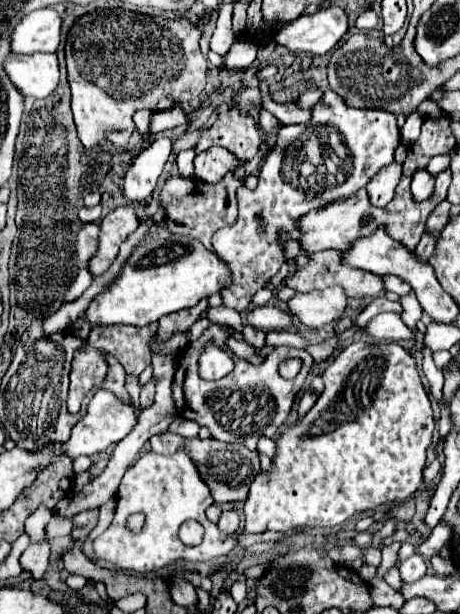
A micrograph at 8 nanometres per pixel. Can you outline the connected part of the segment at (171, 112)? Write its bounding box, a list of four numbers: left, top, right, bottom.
[151,106,189,134]

